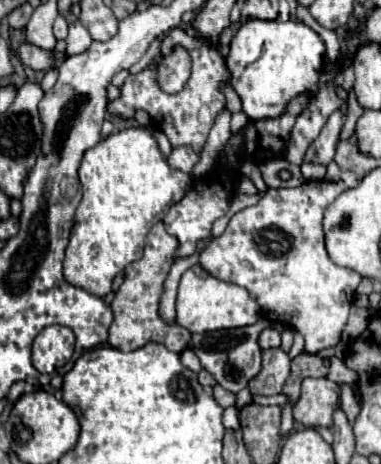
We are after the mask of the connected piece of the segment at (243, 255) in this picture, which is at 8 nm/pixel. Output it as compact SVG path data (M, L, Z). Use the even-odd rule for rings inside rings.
M307 181L293 189L269 189L255 205L237 211L225 229L225 233L213 239L199 257L199 265L213 277L245 287L251 299L261 307L261 315L271 323L283 323L297 329L305 339L305 351L317 353L321 349L335 347L341 339L343 327L347 325L349 307L355 299L355 289L361 283L361 275L335 265L325 249L323 241L323 211L343 191L345 183L337 181Z

